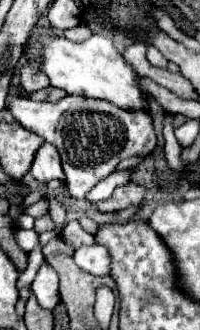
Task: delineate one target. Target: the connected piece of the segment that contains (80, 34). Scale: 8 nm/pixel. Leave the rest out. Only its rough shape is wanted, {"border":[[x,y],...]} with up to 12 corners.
{"border":[[86,24],[64,30],[64,36],[70,40],[86,40],[92,36]]}

